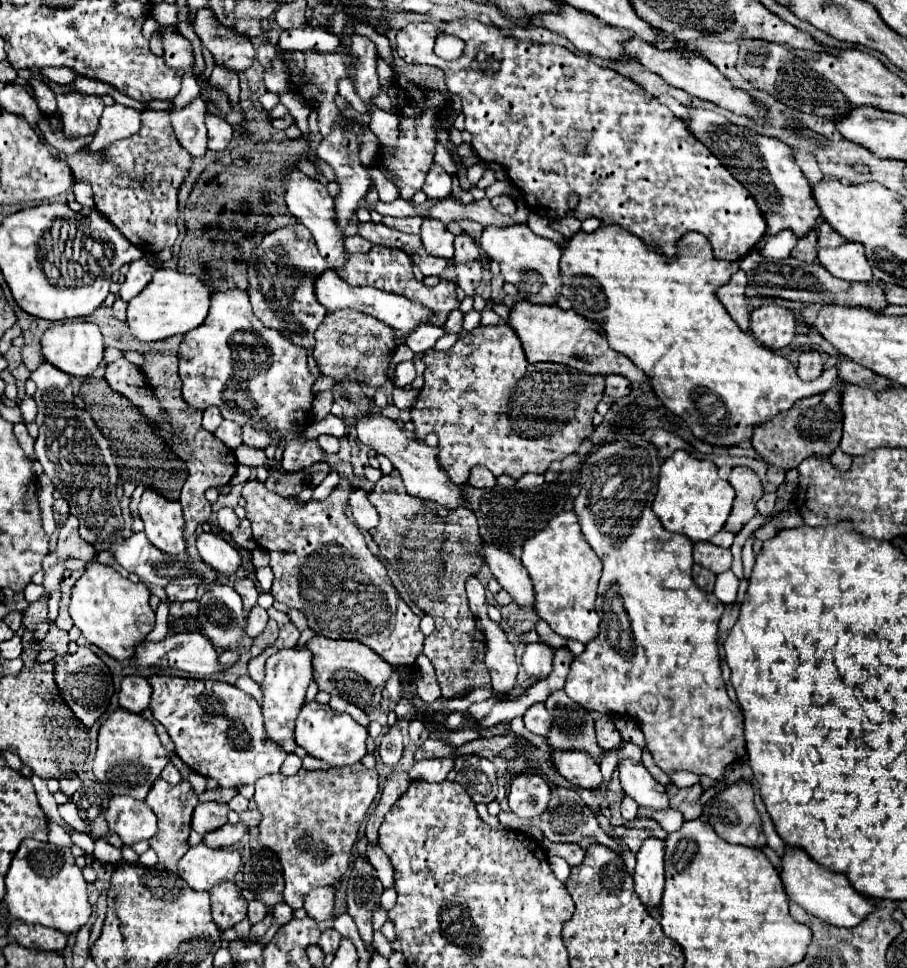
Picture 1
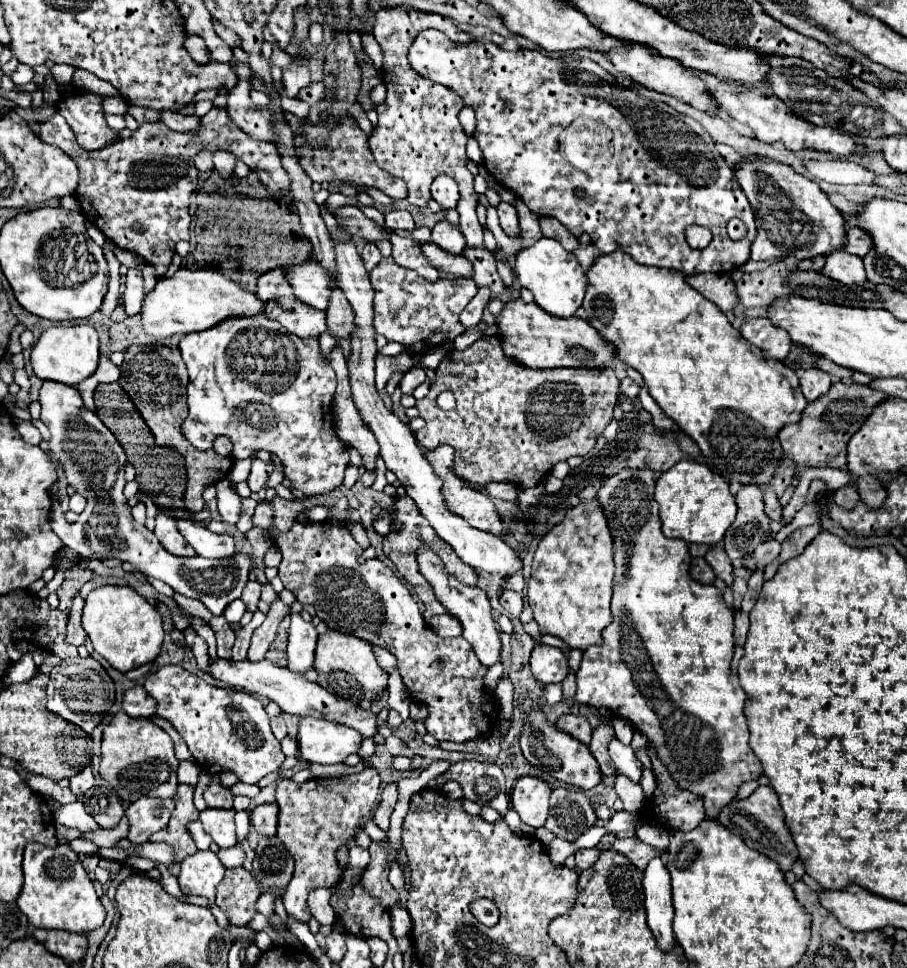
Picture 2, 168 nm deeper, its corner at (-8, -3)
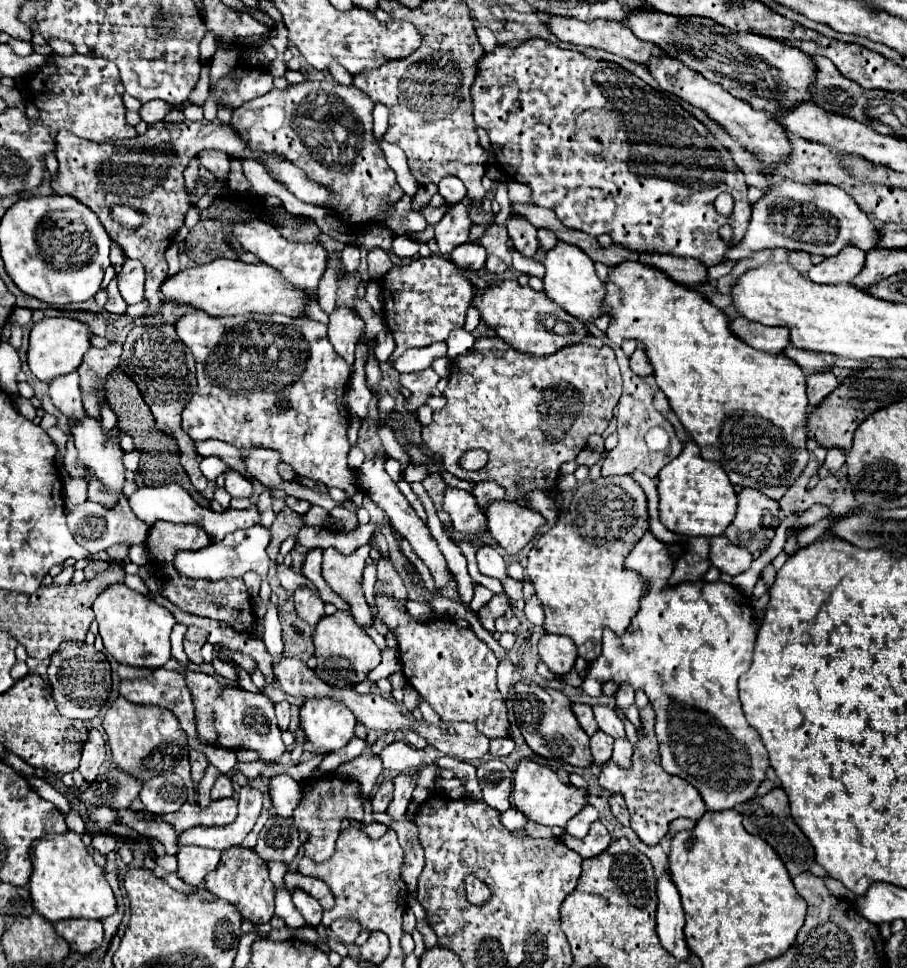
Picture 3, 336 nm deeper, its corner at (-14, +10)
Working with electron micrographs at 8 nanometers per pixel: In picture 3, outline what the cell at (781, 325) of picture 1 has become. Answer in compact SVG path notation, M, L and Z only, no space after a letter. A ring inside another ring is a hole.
M738 316L730 324L730 328L738 338L742 338L746 344L750 344L752 348L756 348L760 352L780 354L790 344L790 332L782 326L772 328L772 326L764 326L760 322L748 320L744 316Z

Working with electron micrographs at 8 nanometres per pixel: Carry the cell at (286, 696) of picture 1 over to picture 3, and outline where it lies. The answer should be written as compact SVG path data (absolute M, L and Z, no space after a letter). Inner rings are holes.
M312 586L298 588L294 592L294 602L296 602L296 614L314 630L320 618L324 618L324 602L320 600L318 592Z

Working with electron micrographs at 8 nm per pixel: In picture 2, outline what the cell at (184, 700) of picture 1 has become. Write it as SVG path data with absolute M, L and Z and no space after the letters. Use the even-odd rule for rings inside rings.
M166 665L150 673L144 681L144 689L158 701L158 715L168 719L176 727L176 731L184 737L190 753L196 757L196 761L206 773L214 775L222 771L234 771L238 773L242 783L256 783L264 775L280 769L280 765L284 763L286 755L280 749L280 741L272 735L270 719L264 711L264 705L254 695L214 687L206 683L202 677L188 673L178 665Z

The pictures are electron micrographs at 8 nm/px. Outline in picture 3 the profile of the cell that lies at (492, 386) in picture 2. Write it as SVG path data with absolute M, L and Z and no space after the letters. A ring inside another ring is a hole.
M588 336L582 344L562 348L554 356L538 358L514 352L502 338L488 338L488 350L472 348L466 356L452 360L448 386L444 390L446 406L434 412L432 424L422 428L422 444L434 454L440 454L450 474L478 482L494 480L506 488L506 498L520 502L530 490L544 490L558 504L562 502L558 490L552 490L558 480L558 468L562 462L574 460L576 454L586 446L590 434L602 434L608 428L612 412L622 394L622 378L616 364L614 350L602 344L600 338ZM468 450L486 450L488 462L480 470L464 470L460 458Z

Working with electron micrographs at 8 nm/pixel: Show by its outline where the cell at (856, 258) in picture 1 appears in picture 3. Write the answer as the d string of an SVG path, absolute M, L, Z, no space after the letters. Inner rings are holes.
M846 246L836 256L824 258L820 264L812 266L808 278L822 284L852 282L858 276L858 272L862 272L864 260L866 260L866 252L854 246Z

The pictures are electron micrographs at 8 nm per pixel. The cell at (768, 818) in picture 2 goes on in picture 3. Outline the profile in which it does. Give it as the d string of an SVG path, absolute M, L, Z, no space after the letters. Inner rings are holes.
M776 786L772 788L766 796L754 796L748 802L742 802L736 806L736 810L742 814L744 818L744 828L754 834L764 838L774 850L776 854L782 858L782 862L786 864L790 876L794 878L798 872L806 872L810 870L812 862L814 862L814 848L810 844L810 840L802 834L802 830L794 824L792 816L790 816L790 804L788 804L788 796L786 792Z

